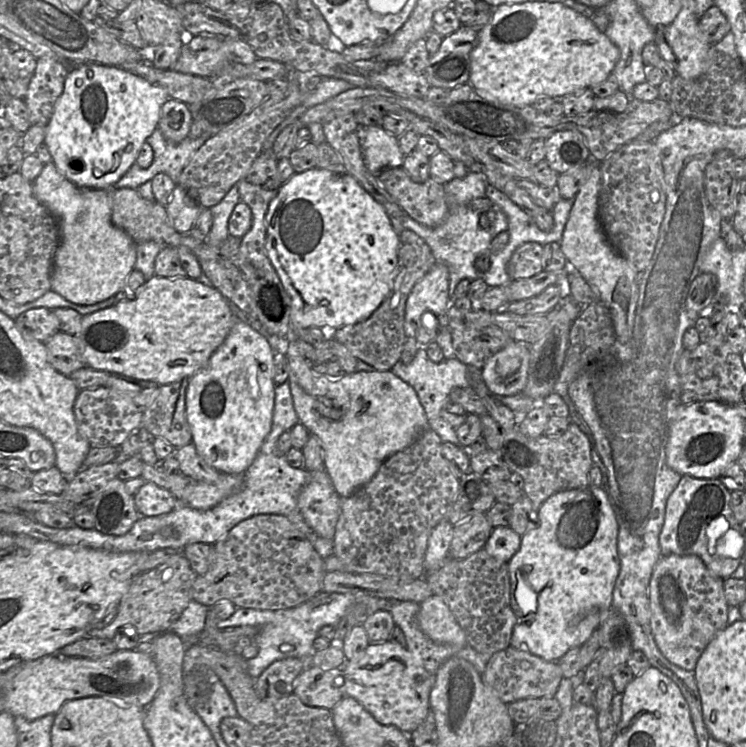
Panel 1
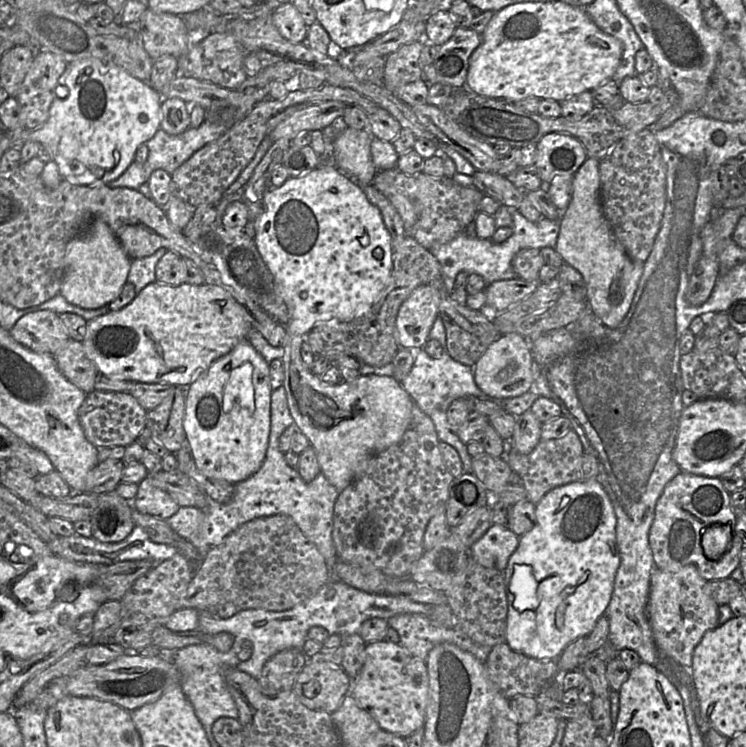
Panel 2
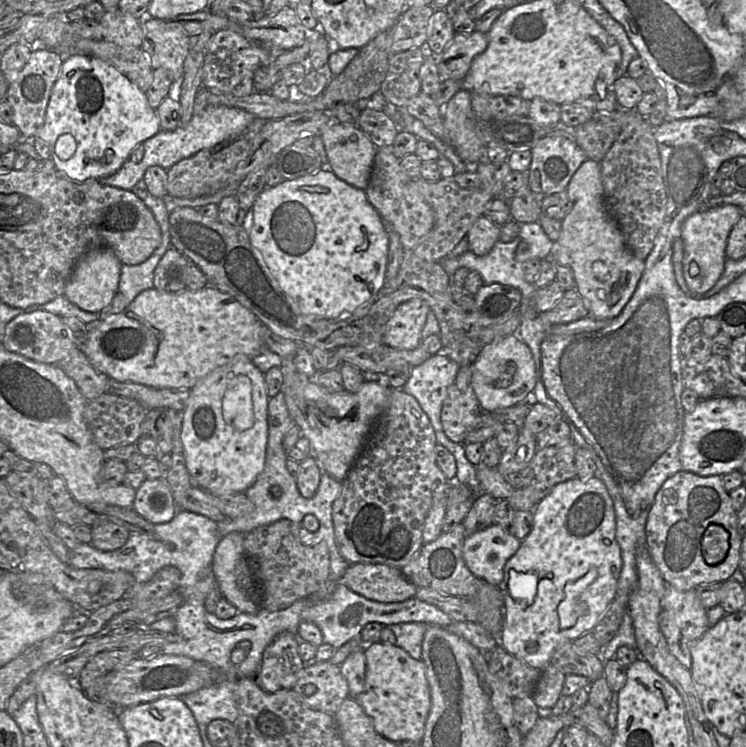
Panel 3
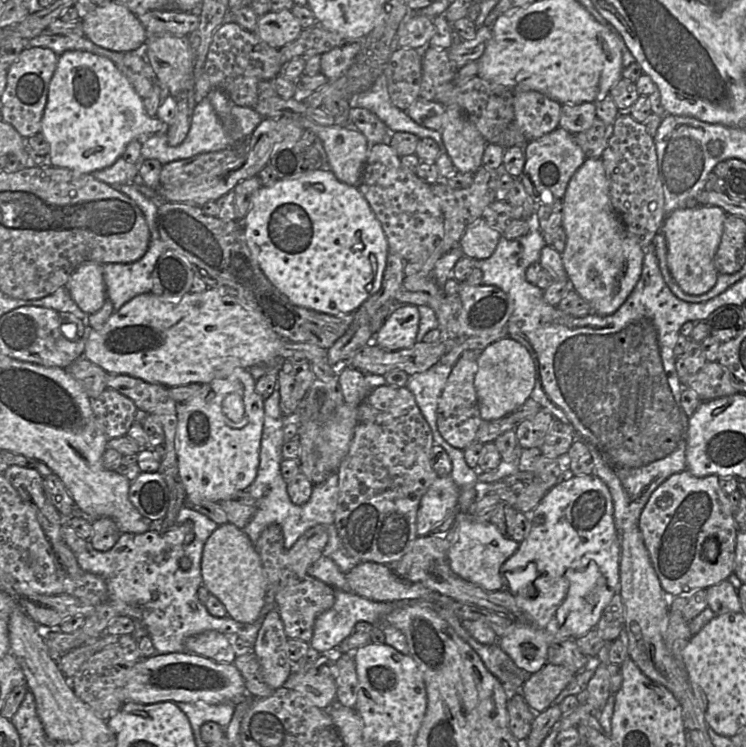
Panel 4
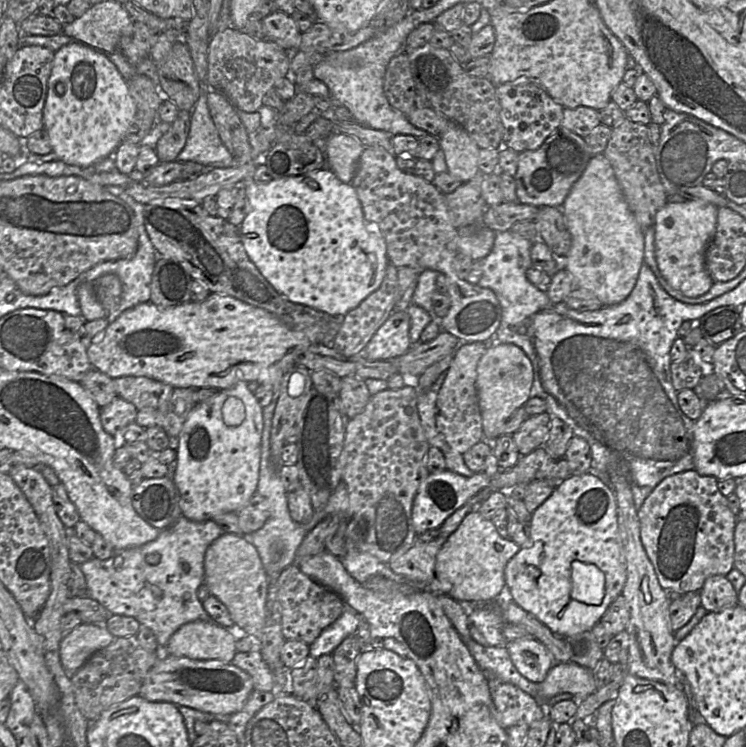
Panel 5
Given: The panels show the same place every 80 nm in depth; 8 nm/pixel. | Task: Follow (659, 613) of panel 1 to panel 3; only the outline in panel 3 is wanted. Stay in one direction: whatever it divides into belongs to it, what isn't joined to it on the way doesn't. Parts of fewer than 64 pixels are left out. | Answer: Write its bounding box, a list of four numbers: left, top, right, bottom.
[659,585,710,669]

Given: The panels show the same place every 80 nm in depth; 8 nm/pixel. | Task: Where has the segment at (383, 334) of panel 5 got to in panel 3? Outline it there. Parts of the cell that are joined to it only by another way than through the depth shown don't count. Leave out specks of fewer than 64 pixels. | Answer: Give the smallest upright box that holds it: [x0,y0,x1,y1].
[383,298,428,350]

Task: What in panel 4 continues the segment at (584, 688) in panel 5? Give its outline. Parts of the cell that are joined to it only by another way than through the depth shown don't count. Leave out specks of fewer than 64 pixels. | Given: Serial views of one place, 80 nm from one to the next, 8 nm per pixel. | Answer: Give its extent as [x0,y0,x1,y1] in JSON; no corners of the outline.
[521,662,575,712]

